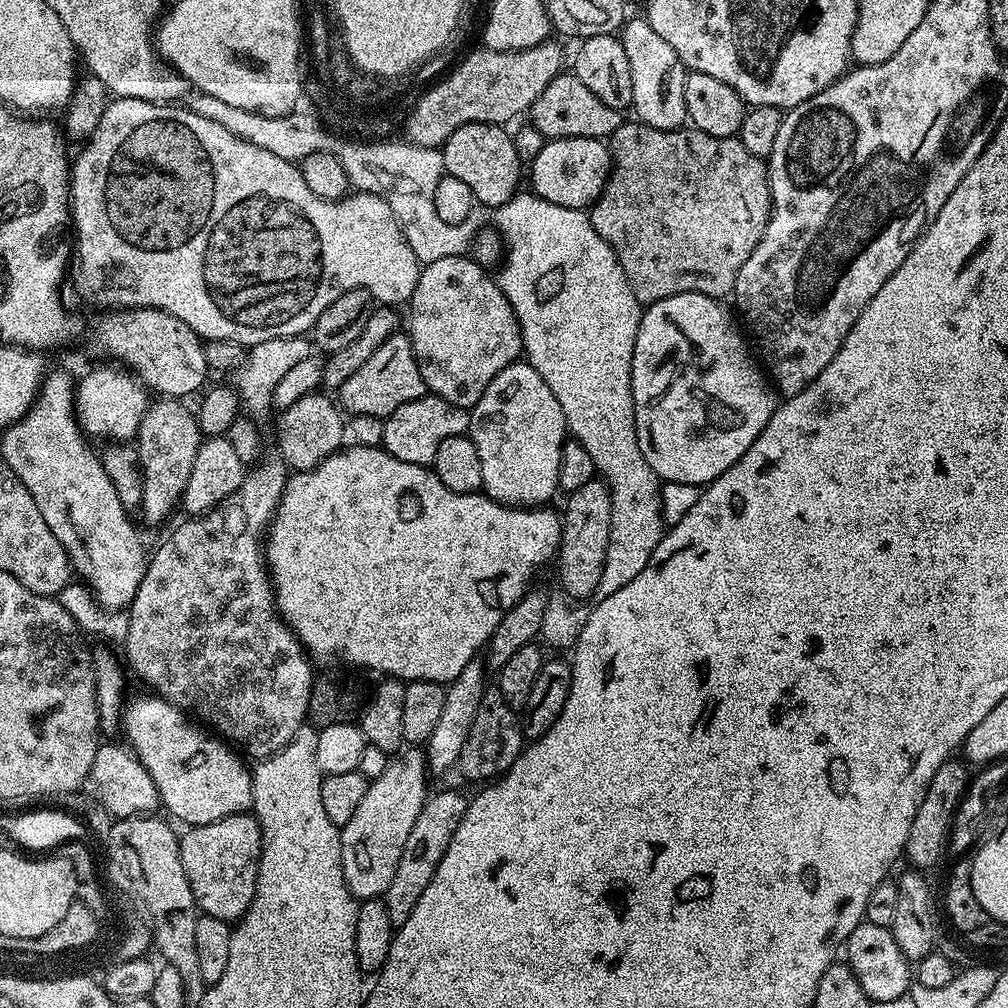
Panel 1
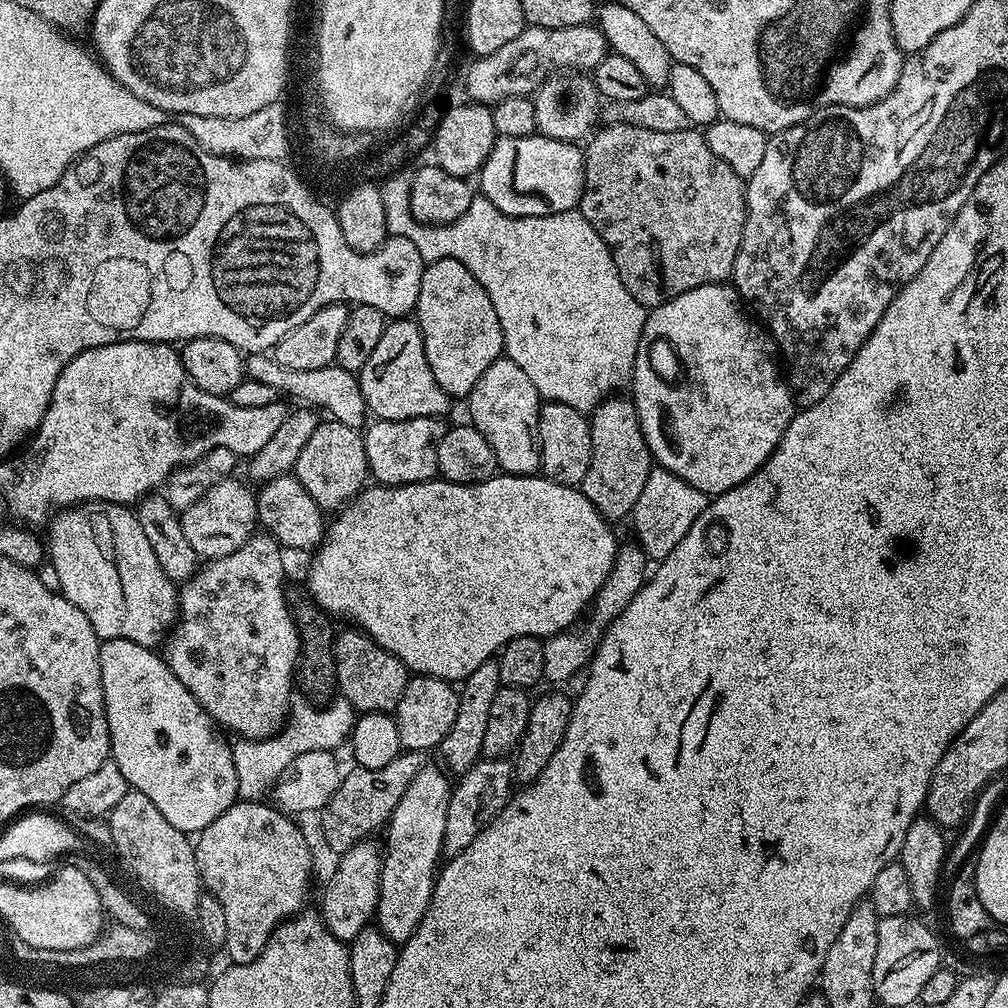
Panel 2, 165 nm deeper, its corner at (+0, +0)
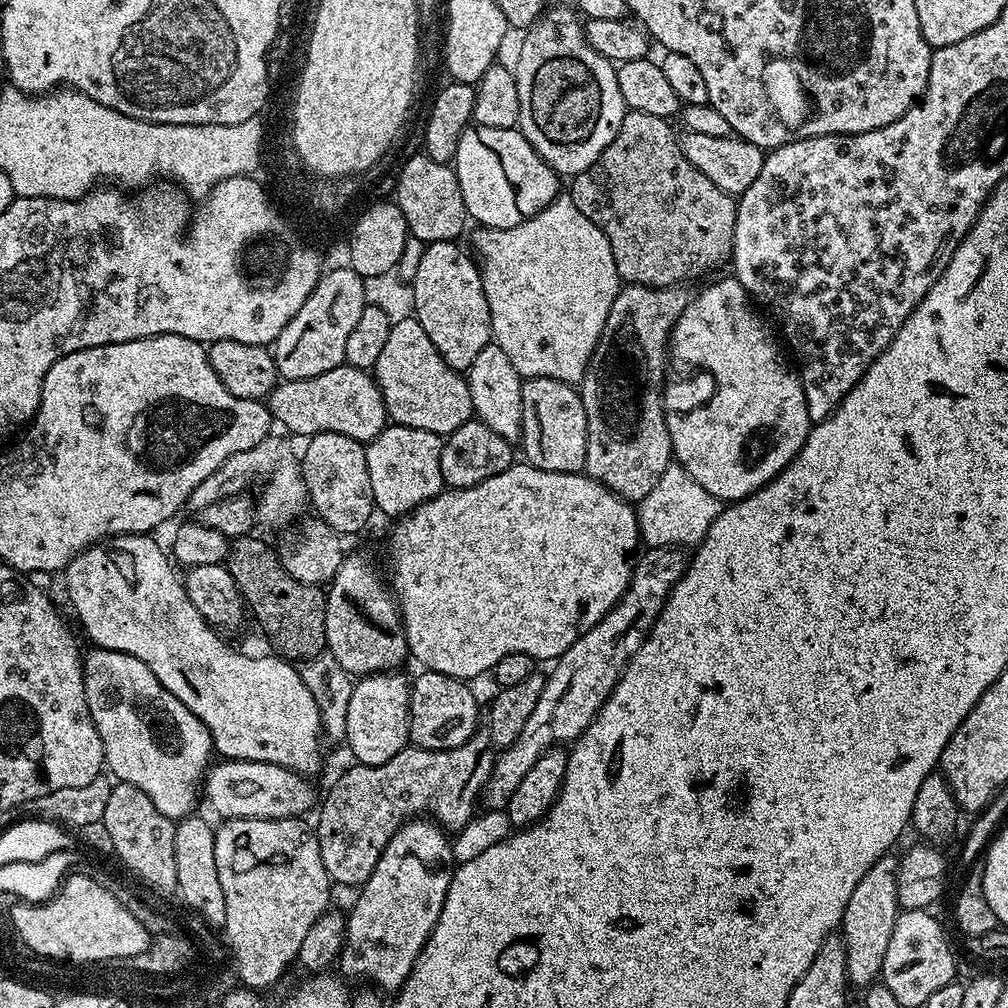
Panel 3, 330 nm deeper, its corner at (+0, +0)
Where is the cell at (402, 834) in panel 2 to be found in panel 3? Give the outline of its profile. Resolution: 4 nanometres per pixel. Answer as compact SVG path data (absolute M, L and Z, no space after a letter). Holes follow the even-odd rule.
M431 818L405 820L394 838L386 842L386 850L382 850L378 866L374 866L368 881L357 891L360 893L352 904L352 913L347 913L348 931L344 934L344 948L338 961L339 975L349 981L364 980L360 982L367 982L385 993L388 991L388 994L400 989L442 914L453 871L452 840L449 833Z

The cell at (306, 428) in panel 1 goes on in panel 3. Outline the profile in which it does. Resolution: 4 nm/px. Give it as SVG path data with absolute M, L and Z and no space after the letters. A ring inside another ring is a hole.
M323 432L317 436L307 437L308 444L302 448L299 457L300 473L308 491L311 507L316 507L315 515L328 523L332 529L339 532L341 537L349 538L355 532L360 532L372 520L372 512L376 508L374 490L370 490L370 470L366 470L365 445L354 438L346 438L346 434Z

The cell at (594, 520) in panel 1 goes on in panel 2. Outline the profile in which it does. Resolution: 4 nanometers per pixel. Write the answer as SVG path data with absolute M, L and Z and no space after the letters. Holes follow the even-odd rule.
M613 394L590 413L590 470L586 470L586 478L578 486L585 498L598 510L598 514L602 514L609 522L627 521L631 517L654 467L652 451L648 449L648 443L642 434L636 406L631 399L624 397L623 400L622 397L623 395Z

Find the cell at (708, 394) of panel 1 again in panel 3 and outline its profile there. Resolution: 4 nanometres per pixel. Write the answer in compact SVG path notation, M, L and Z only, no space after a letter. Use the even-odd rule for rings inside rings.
M728 278L728 280L720 280L717 284L710 285L698 296L693 295L689 299L686 310L680 315L676 325L672 327L670 367L666 372L666 383L662 393L664 417L666 418L666 426L670 430L672 454L675 463L684 467L689 472L690 478L694 478L698 485L708 490L721 502L744 500L750 494L758 491L759 488L765 488L800 453L814 423L806 410L806 394L800 385L799 375L793 369L792 372L788 369L788 364L784 361L784 356L780 353L780 348L776 345L771 330L760 321L760 316L755 310L757 311L746 289L735 278Z

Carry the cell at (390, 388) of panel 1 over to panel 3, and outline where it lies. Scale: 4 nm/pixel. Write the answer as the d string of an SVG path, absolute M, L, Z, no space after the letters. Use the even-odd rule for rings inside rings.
M414 318L392 325L382 354L378 354L374 379L393 424L430 430L430 434L447 438L458 426L473 419L467 379L438 354L426 330Z

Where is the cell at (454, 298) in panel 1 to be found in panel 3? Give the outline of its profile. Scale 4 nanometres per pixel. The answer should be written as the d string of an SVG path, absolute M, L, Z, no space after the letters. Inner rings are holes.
M450 240L427 245L423 249L424 253L419 253L418 270L410 283L414 292L414 319L420 323L422 330L426 330L430 342L434 342L438 354L442 354L442 358L450 367L457 370L467 370L474 362L474 358L478 358L478 354L482 354L482 350L488 344L493 343L493 339L490 306L486 302L480 269L477 261L471 255L468 257L459 248L460 246L459 243Z

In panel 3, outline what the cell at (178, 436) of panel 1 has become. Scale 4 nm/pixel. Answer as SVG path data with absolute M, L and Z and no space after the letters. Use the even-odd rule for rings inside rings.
M270 434L258 446L254 446L248 452L234 454L206 478L199 486L194 486L194 494L190 494L187 502L193 513L199 514L206 506L218 502L227 496L239 496L249 491L255 480L265 480L264 493L258 496L258 512L261 517L268 520L284 520L287 516L296 516L303 510L304 504L309 503L308 491L304 485L304 479L300 473L300 461L298 452L292 449L293 441L283 435ZM288 439L288 440L283 440Z

